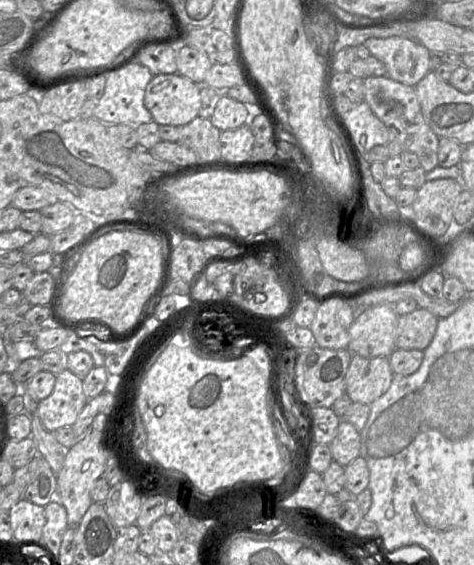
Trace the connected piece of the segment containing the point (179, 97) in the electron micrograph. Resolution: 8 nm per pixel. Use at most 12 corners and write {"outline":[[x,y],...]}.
{"outline":[[179,73],[154,75],[144,105],[158,125],[199,114],[200,87]]}

